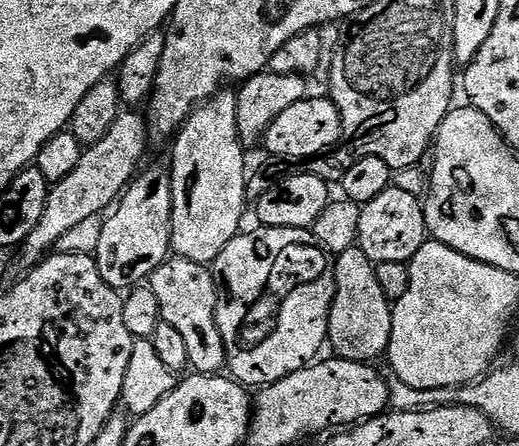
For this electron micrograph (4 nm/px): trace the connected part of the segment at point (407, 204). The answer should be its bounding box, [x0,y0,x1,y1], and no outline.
[357,184,429,264]

